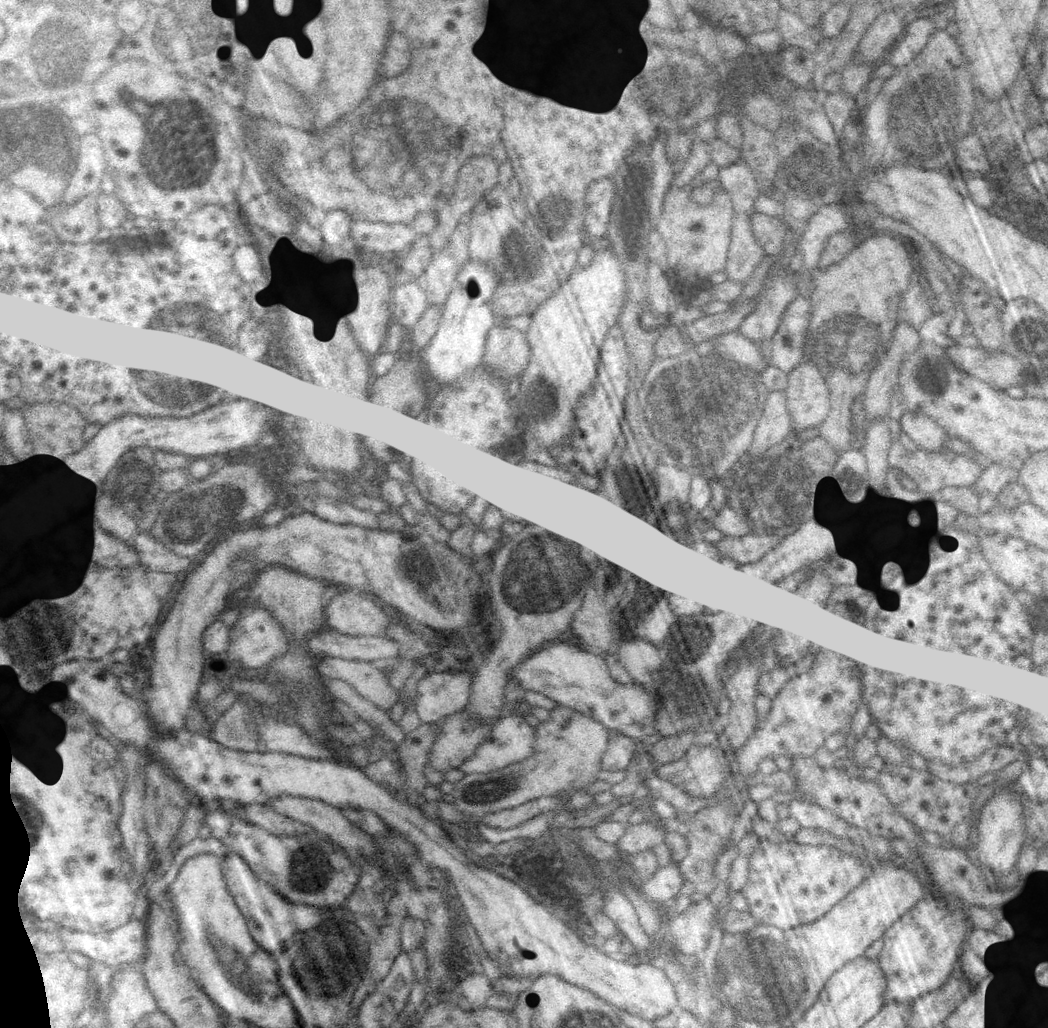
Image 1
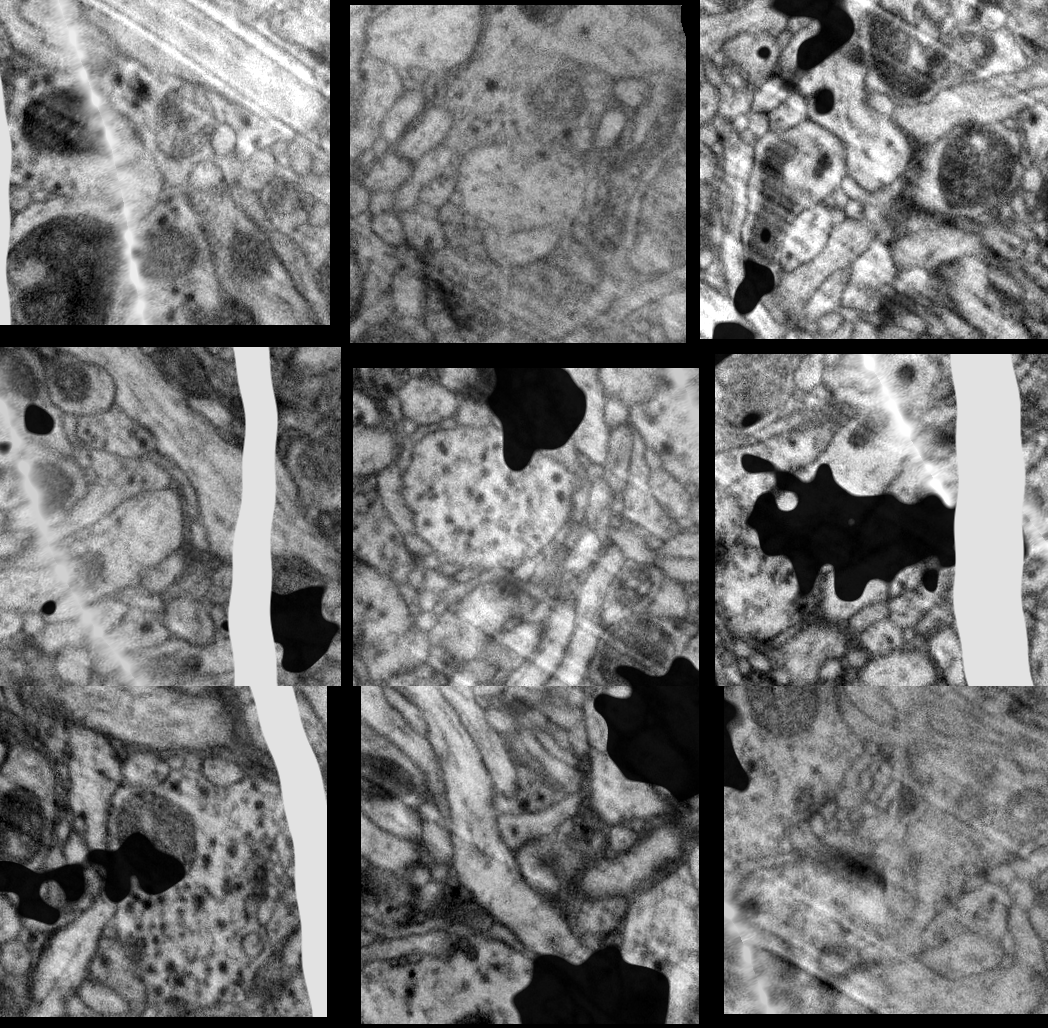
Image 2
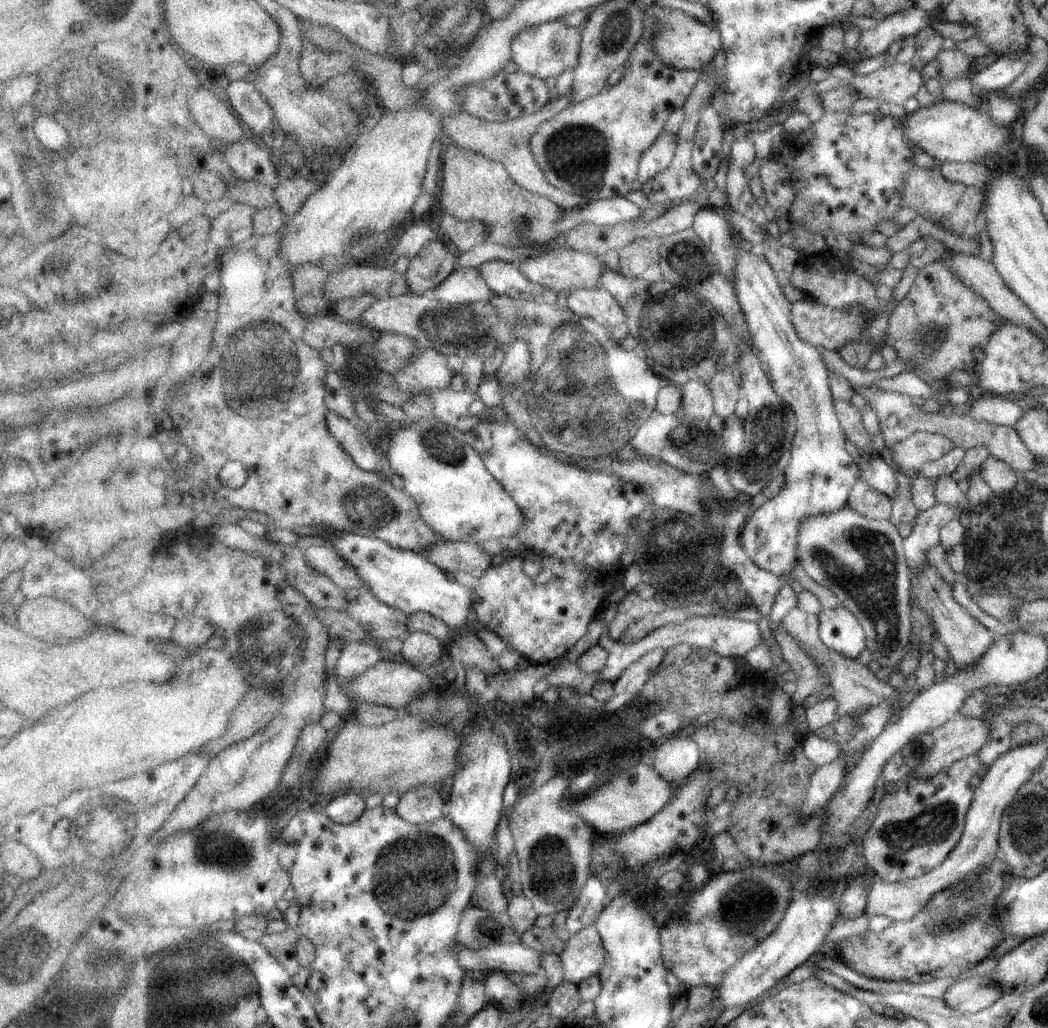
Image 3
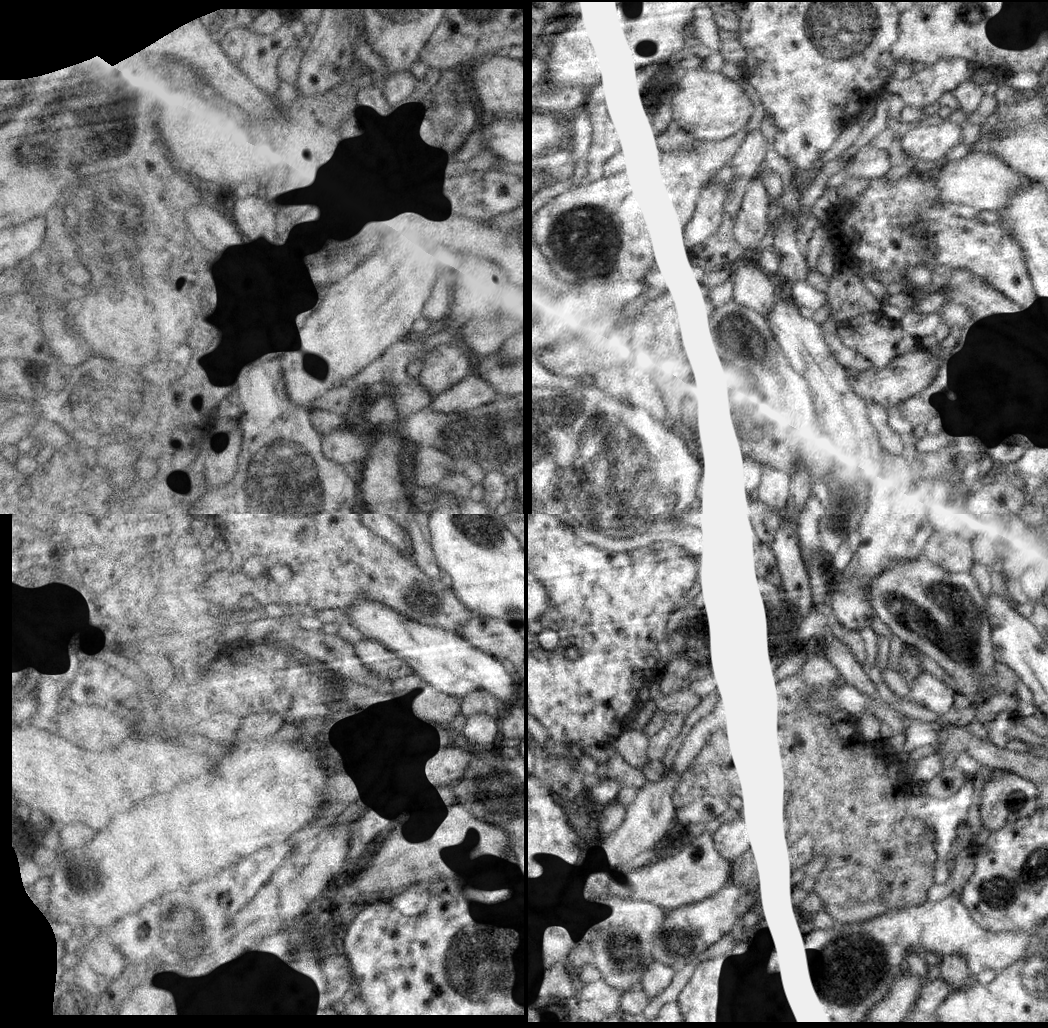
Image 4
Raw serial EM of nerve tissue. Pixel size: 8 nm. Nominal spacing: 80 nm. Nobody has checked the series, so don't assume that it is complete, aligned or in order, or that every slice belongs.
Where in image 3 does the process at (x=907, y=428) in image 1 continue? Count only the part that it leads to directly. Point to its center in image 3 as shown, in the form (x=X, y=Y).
(x=660, y=157)

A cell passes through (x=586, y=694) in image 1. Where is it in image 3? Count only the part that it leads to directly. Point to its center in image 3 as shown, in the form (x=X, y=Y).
(x=823, y=474)

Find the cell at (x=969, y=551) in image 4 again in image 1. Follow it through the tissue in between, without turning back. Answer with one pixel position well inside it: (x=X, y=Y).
(x=621, y=751)

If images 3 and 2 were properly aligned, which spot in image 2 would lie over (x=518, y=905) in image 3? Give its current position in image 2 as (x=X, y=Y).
(x=54, y=861)

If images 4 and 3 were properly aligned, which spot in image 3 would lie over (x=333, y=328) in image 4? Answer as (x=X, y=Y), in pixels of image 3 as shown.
(x=326, y=211)

